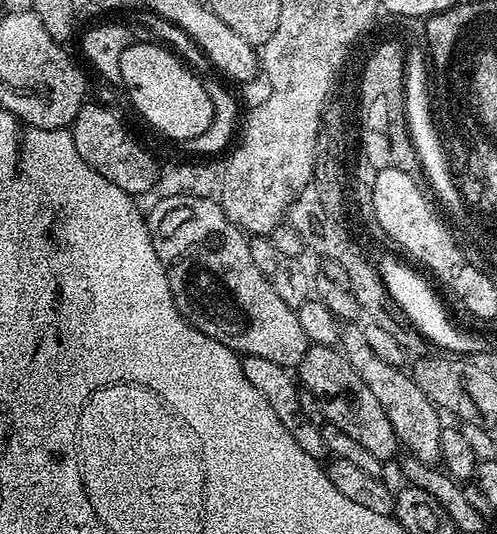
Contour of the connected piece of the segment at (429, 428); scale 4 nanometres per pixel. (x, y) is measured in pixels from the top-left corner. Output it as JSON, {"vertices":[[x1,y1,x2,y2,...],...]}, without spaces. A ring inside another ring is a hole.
{"vertices":[[348,324,341,329,340,346,345,360,362,376,362,384,374,392,378,404,386,412,390,424,396,433,396,441,401,447,408,449,407,453,418,460,436,464,441,461,439,452,439,436,442,427,441,411,428,399,426,392,418,388,418,384,412,379,411,373,405,372,394,364,386,364,370,344,366,344,366,336,363,329,356,324]]}

